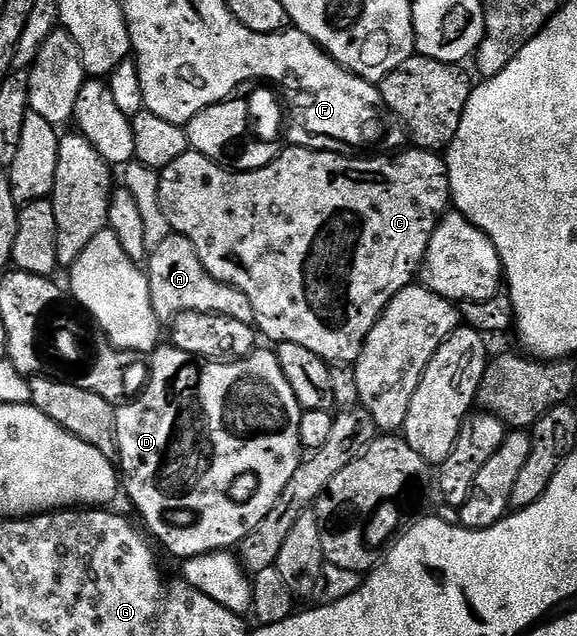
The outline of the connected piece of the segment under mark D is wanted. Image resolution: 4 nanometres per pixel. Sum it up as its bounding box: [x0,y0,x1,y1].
[116,346,302,561]

